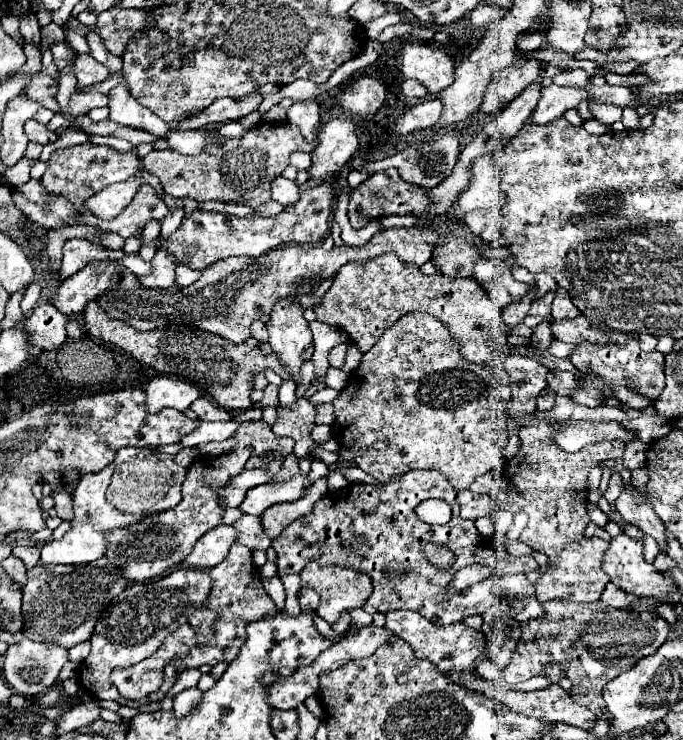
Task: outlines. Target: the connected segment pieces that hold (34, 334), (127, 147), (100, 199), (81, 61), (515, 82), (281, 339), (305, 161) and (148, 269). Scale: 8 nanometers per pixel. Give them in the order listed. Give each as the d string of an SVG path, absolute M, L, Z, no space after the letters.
M40 301L24 323L26 323L30 343L46 351L46 349L56 349L64 343L68 321L70 315L58 313L52 301Z
M89 134L89 141L93 144L112 147L119 152L129 152L134 148L128 141L114 137L112 135L99 136L95 134Z
M142 171L140 177L108 185L106 189L98 191L96 195L92 195L84 205L96 217L100 217L100 219L112 219L112 217L120 215L120 211L132 201L134 193L138 191L138 187L142 183L151 185L155 189L157 196L162 199L162 186L159 179L153 175L148 175L146 171Z
M88 53L76 57L76 61L72 65L72 73L76 75L78 91L88 89L90 85L96 85L96 83L102 83L104 79L108 79L108 69L102 63L94 61L94 57L90 57Z
M528 59L524 65L520 65L520 67L506 67L506 69L502 69L502 71L498 71L496 75L494 75L494 79L490 81L490 85L488 85L488 91L486 91L486 95L484 95L484 109L480 107L480 111L484 111L486 115L496 115L496 113L500 113L514 97L518 97L530 83L534 83L536 79L538 79L538 71L542 69L542 65L536 61L536 59Z
M290 297L278 301L266 327L270 333L270 345L278 355L280 365L288 371L290 379L300 385L300 367L304 363L302 355L312 343L312 333L302 315L302 307Z
M294 151L290 155L290 165L296 169L308 169L310 167L310 155L304 151Z
M128 255L128 257L120 259L120 261L130 269L130 273L134 273L134 275L138 275L138 277L152 273L152 261L144 261L144 259L138 257L138 255Z

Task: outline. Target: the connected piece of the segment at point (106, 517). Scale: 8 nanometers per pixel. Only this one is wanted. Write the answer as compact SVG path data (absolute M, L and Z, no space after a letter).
M106 465L104 471L82 475L78 487L74 489L74 521L68 533L60 541L50 541L41 550L44 563L62 563L62 565L80 565L92 563L106 555L106 533L132 525L132 517L126 517L126 511L120 513L110 507L110 497L106 497L106 485L114 477L114 467Z

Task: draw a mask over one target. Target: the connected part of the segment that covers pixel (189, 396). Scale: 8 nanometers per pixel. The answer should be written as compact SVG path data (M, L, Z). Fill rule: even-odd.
M154 377L146 387L146 409L158 413L164 407L184 411L194 399L200 397L200 391L186 381L176 377Z

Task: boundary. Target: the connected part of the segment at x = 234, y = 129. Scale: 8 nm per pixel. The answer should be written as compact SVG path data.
M230 121L230 123L224 123L222 127L218 127L216 129L216 133L218 133L218 137L222 135L222 137L226 137L226 139L238 139L238 137L242 137L242 133L244 131L248 131L244 125L240 125L238 121Z

